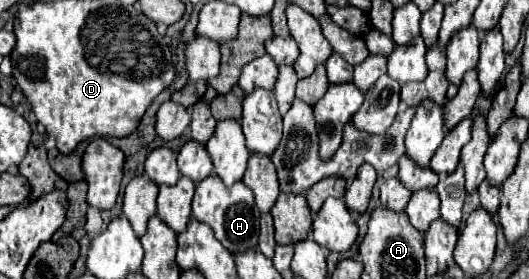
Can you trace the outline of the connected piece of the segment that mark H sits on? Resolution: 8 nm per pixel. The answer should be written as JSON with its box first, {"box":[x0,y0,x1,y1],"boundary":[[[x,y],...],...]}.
{"box":[192,176,260,252],"boundary":[[[208,176],[196,186],[196,194],[192,200],[192,216],[204,224],[208,224],[220,244],[232,252],[246,252],[252,248],[258,248],[258,238],[260,238],[260,212],[256,208],[254,196],[250,188],[244,186],[244,182],[234,184],[232,188],[226,188],[218,176]]]}

